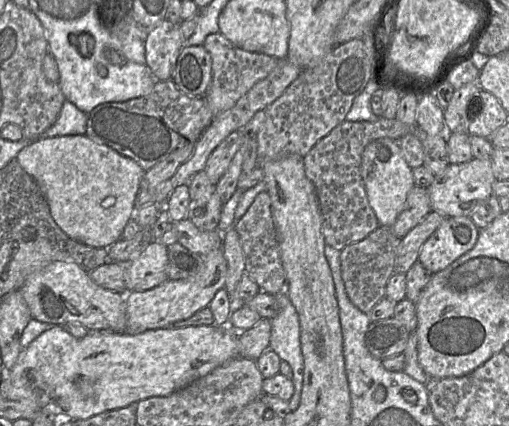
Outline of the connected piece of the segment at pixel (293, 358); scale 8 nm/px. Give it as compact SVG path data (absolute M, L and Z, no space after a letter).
M287 293L275 294L280 311L271 319L269 349L273 350L281 360L286 361L293 372L294 393L289 403L292 409L300 404L304 377L304 361L300 343L300 322L298 313Z

